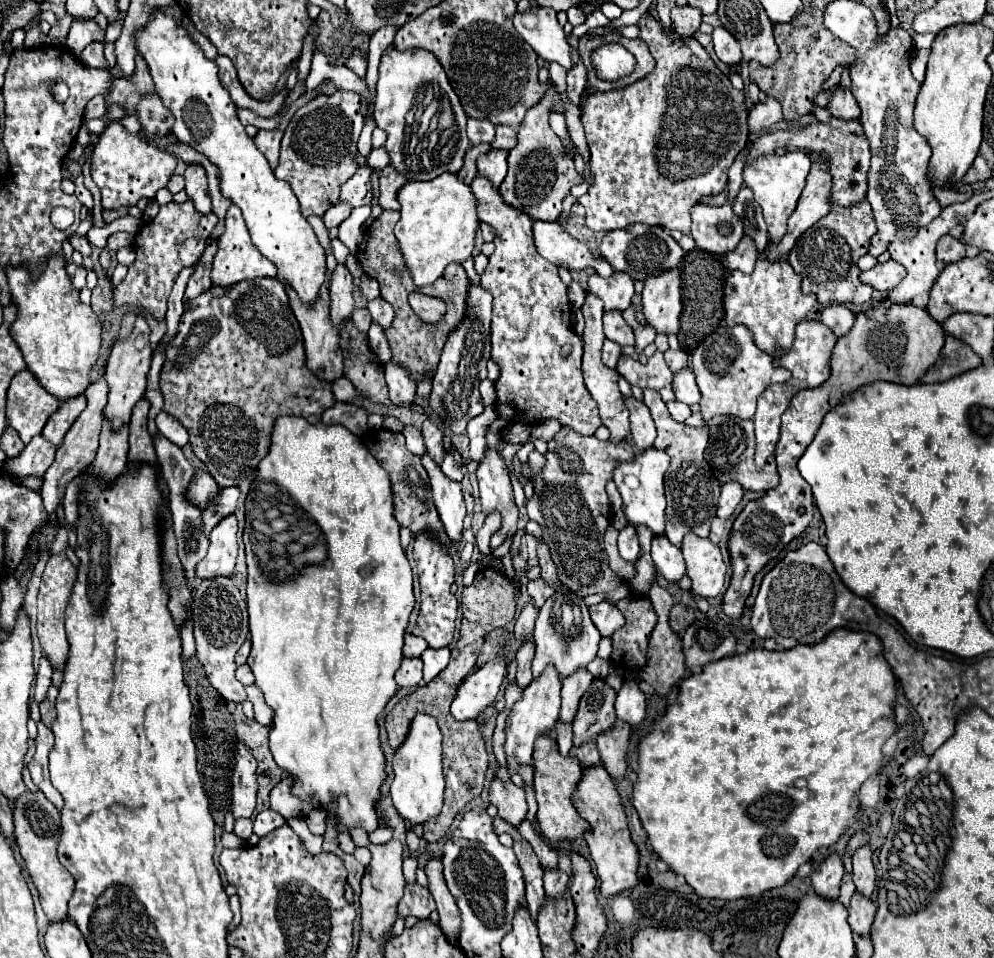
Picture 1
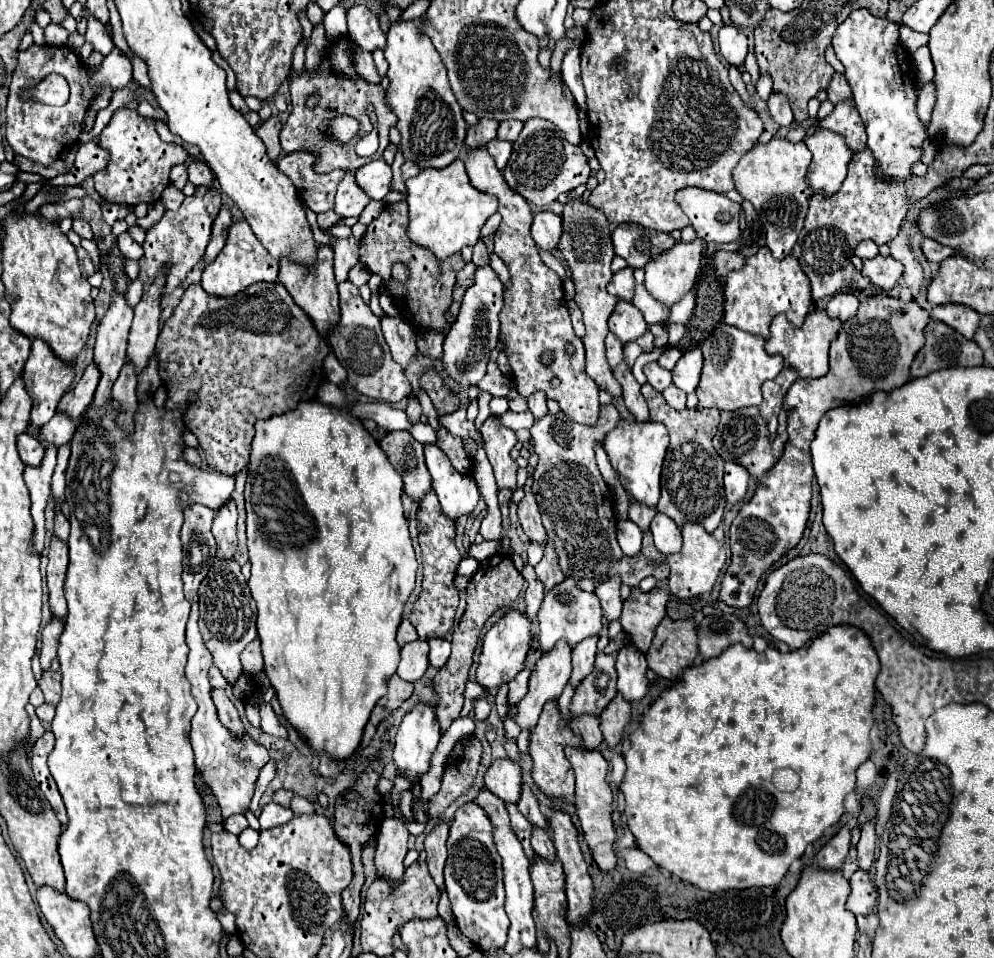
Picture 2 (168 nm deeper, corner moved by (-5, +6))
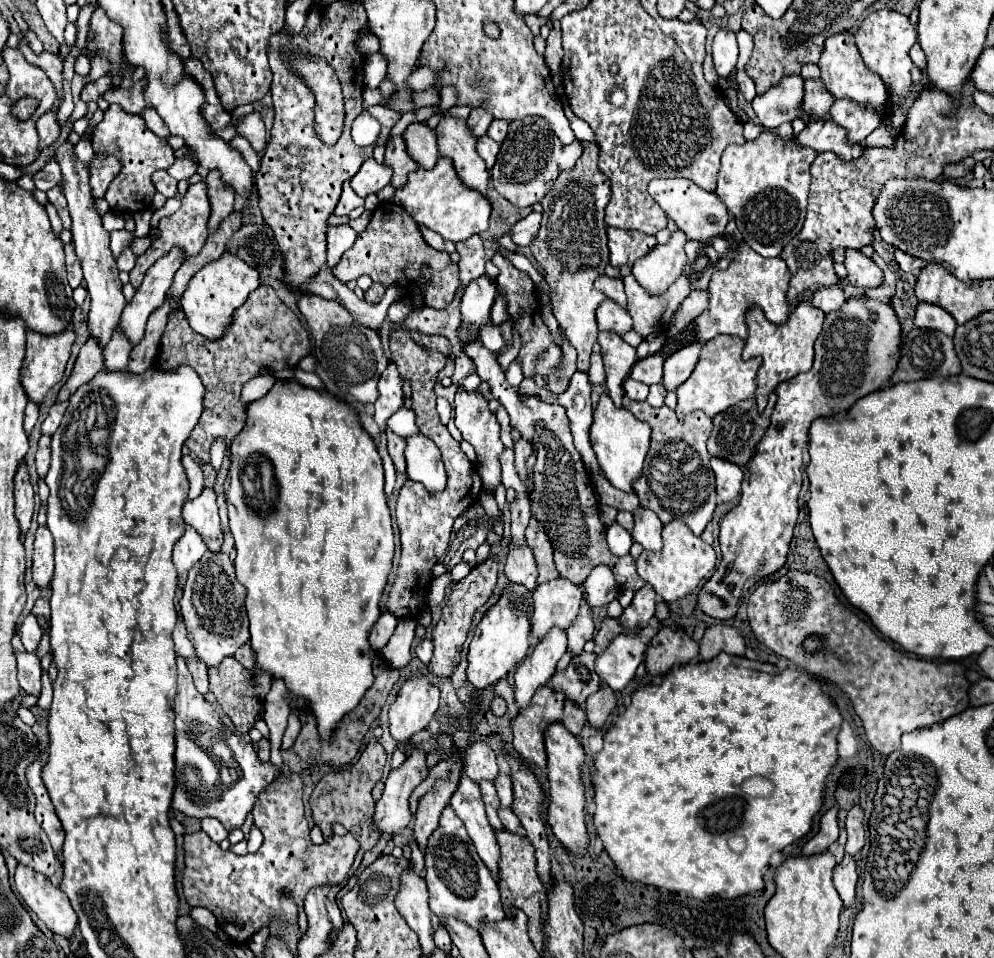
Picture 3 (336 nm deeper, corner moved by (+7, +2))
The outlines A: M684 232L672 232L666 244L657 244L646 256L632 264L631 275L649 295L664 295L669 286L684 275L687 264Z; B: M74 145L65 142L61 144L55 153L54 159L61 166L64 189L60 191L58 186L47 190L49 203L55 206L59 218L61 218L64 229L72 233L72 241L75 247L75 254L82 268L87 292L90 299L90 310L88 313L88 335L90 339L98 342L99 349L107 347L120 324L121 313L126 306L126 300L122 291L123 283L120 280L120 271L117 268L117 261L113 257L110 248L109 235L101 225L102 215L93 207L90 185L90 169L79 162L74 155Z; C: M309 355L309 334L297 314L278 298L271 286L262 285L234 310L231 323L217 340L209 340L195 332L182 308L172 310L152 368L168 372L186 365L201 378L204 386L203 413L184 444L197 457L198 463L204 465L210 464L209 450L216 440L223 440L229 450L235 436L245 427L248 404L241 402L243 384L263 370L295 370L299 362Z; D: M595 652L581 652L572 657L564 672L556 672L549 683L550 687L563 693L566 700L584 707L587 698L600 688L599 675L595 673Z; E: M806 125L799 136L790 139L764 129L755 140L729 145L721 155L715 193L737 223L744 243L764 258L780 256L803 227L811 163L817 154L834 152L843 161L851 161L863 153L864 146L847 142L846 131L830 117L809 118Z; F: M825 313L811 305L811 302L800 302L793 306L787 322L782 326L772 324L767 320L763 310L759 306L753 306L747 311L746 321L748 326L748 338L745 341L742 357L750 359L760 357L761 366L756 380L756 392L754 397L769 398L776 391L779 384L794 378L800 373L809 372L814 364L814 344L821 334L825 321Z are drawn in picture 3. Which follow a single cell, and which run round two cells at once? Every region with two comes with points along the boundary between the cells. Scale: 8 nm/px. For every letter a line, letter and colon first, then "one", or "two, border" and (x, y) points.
A: one
B: two, border (62, 191), (61, 193), (67, 203), (67, 209), (71, 218), (70, 229)
C: one
D: one
E: two, border (796, 137), (795, 139), (798, 143), (805, 147), (810, 147), (816, 154)
F: one

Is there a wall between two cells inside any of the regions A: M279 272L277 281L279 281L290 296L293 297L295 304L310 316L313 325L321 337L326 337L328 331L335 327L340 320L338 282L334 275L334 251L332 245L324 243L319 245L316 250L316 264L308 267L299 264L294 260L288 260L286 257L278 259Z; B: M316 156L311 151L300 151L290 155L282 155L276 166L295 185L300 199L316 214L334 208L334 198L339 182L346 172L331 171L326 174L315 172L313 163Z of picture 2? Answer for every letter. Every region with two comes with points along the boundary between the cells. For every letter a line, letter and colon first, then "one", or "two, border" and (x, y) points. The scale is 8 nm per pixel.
A: one
B: one

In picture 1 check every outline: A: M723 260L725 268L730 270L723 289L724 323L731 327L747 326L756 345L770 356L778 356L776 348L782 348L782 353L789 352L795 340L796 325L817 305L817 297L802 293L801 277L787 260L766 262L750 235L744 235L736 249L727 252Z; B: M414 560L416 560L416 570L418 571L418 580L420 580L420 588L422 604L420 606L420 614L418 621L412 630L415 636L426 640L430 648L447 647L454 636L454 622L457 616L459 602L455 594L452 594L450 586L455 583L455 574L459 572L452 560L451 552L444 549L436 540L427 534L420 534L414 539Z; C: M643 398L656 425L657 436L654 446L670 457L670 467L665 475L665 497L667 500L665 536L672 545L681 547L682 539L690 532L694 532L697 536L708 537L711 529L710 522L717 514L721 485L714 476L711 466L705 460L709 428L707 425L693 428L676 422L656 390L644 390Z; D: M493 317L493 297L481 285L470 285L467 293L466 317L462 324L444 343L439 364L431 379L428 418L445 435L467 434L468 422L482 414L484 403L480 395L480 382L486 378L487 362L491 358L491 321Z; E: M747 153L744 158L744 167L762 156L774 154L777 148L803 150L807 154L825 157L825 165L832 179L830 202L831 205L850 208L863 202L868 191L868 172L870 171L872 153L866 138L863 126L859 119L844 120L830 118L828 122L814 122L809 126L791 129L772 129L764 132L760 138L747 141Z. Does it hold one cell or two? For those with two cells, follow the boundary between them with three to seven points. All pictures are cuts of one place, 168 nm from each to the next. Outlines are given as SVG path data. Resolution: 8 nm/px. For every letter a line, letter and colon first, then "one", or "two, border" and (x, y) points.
A: two, border (760, 257), (755, 261), (751, 272), (730, 271)
B: one
C: one
D: one
E: one

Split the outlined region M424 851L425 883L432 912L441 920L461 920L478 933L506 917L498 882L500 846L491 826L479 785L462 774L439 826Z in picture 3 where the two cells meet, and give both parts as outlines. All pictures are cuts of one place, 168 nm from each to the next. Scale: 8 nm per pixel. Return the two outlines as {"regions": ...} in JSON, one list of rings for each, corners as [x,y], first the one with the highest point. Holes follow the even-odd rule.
{"regions":[[[[462,774],[448,804],[457,817],[465,823],[467,833],[474,844],[479,859],[487,865],[492,880],[499,882],[500,846],[496,830],[491,826],[479,785]]],[[[451,806],[443,809],[439,826],[427,846],[424,851],[424,879],[429,892],[430,908],[439,919],[461,920],[478,933],[491,924],[504,920],[507,915],[500,898],[498,883],[492,880],[487,865],[479,859],[465,823],[456,816]]]]}

